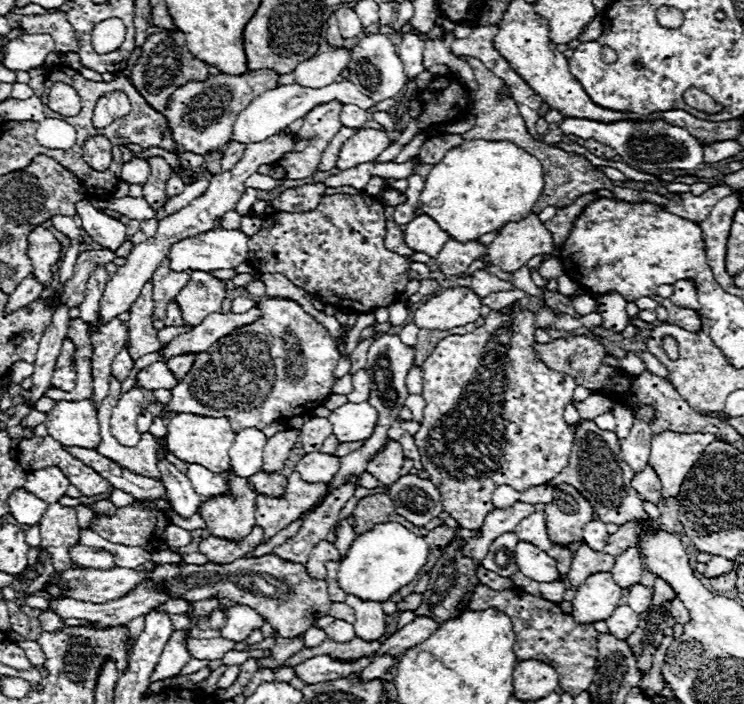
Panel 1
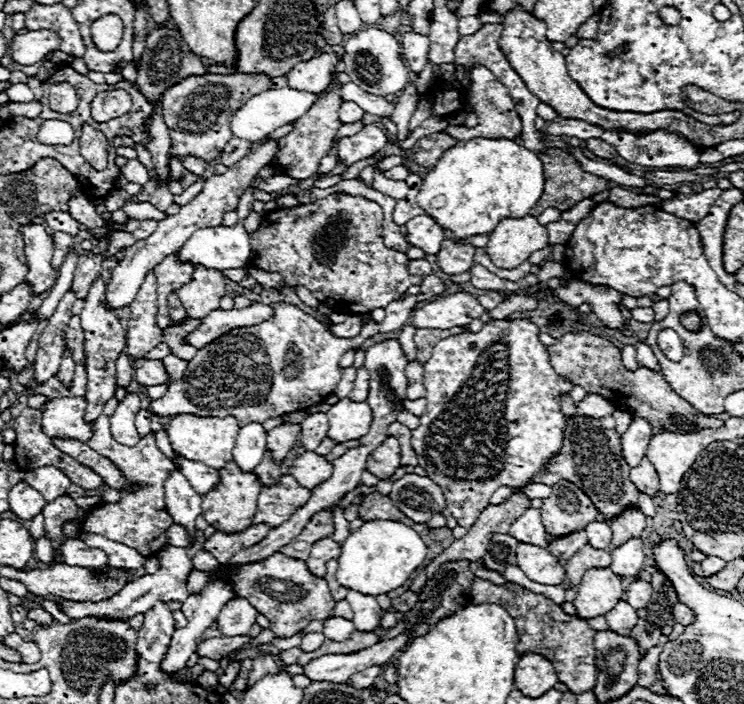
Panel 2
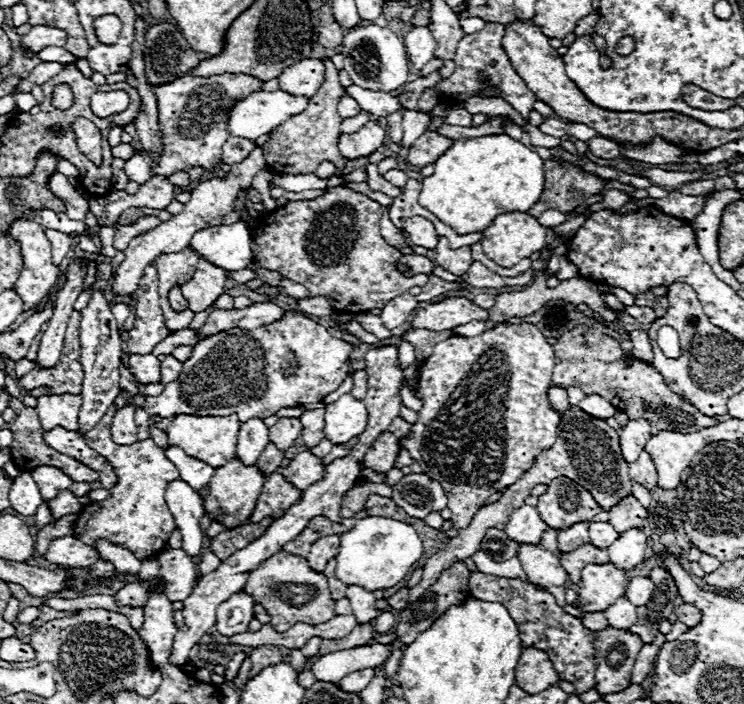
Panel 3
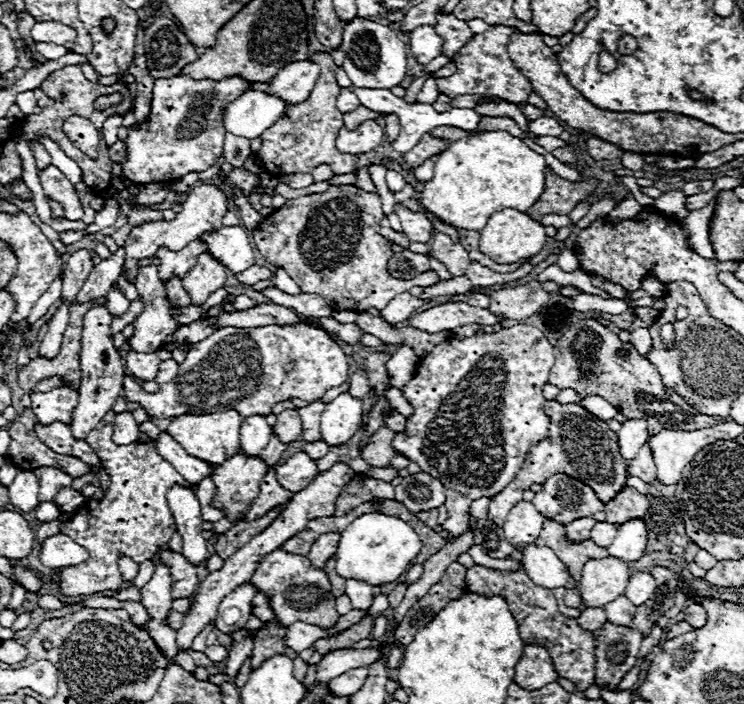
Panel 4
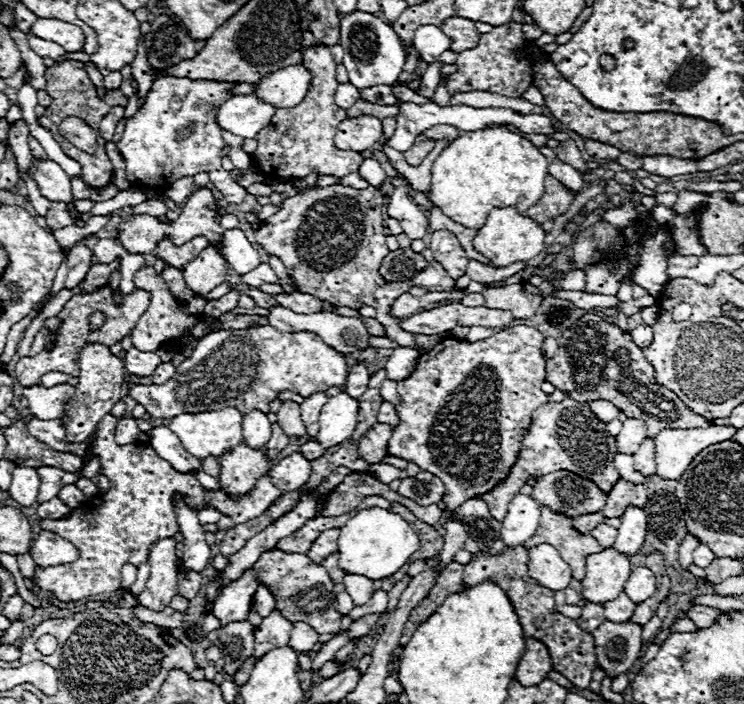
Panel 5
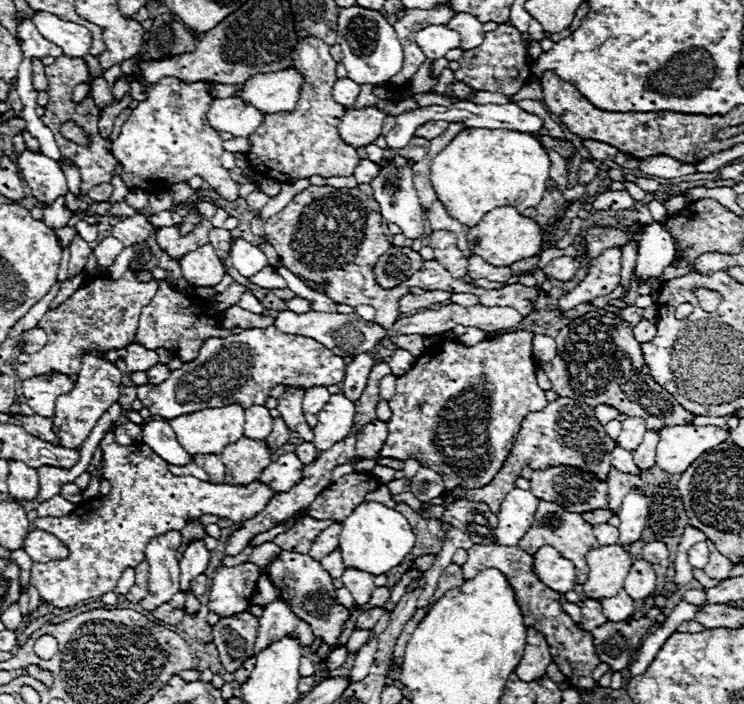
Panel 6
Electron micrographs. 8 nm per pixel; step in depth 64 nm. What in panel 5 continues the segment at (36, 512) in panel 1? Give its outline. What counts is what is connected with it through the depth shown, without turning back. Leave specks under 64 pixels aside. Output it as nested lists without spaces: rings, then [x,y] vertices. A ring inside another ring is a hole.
[[[16,466],[8,492],[10,492],[10,498],[16,504],[20,504],[24,508],[30,508],[30,506],[36,504],[38,486],[40,486],[40,478],[36,474],[36,468]]]

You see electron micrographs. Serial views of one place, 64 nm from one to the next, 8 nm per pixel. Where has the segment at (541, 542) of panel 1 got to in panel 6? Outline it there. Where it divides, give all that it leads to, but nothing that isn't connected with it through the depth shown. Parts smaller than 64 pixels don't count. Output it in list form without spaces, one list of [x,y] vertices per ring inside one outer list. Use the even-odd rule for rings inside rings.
[[[514,488],[502,502],[498,514],[496,540],[502,546],[516,546],[524,534],[532,528],[534,514],[538,508],[538,498],[530,490]]]

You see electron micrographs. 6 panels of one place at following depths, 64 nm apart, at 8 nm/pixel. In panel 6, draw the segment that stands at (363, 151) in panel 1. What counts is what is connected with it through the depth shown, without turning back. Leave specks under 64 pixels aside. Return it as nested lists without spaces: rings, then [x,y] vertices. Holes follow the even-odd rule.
[[[376,108],[346,110],[340,120],[340,138],[352,148],[366,148],[382,134],[382,122],[386,114]]]

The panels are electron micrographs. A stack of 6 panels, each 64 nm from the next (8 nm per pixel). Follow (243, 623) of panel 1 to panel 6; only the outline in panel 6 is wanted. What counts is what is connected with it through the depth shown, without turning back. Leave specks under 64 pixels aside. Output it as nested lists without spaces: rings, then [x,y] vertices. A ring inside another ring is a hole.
[[[252,562],[234,568],[218,566],[212,576],[212,592],[210,592],[208,608],[220,618],[246,612],[258,576],[260,576],[260,566]]]

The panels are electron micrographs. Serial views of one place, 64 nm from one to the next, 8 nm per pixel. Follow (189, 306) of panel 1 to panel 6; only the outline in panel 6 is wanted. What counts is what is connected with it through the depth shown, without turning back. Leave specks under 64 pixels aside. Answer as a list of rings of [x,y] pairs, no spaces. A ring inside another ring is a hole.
[[[208,244],[202,246],[200,250],[186,254],[186,258],[180,262],[182,266],[182,276],[192,284],[200,288],[212,288],[216,286],[222,276],[226,274],[226,268],[222,260],[218,258],[216,250]]]

